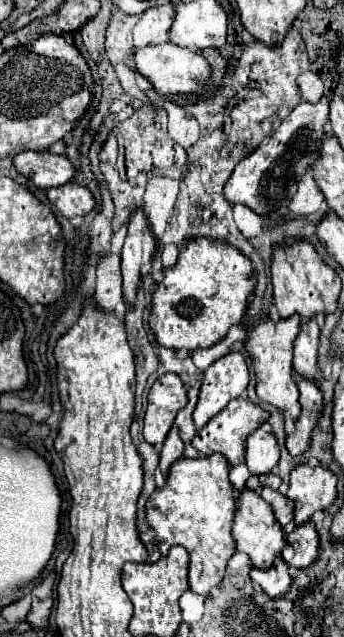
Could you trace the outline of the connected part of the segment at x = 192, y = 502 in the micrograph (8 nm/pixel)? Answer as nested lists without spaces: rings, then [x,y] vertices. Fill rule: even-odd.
[[[216,453],[212,457],[180,459],[172,465],[166,485],[156,489],[146,503],[146,521],[156,529],[156,543],[162,555],[174,545],[182,545],[190,553],[190,591],[210,597],[210,591],[222,583],[230,557],[236,553],[232,541],[232,517],[236,513],[236,497],[228,479],[230,465]]]

